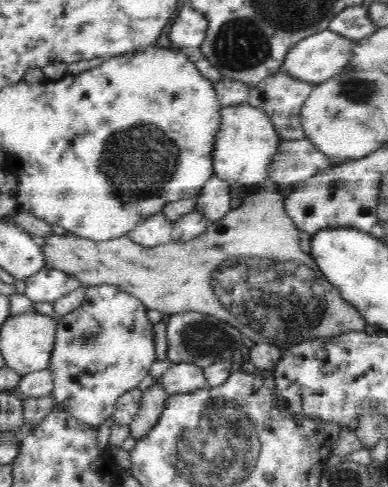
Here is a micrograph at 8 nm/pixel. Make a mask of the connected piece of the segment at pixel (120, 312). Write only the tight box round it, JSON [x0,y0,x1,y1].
[48,286,157,428]

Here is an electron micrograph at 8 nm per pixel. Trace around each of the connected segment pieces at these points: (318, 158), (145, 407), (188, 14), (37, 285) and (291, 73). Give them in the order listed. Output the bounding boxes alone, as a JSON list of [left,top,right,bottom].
[[268,137,338,187],[129,378,168,442],[169,4,208,50],[25,267,81,303],[280,28,357,87]]

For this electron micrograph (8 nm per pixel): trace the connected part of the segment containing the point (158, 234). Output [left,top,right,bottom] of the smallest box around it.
[127,211,173,248]

